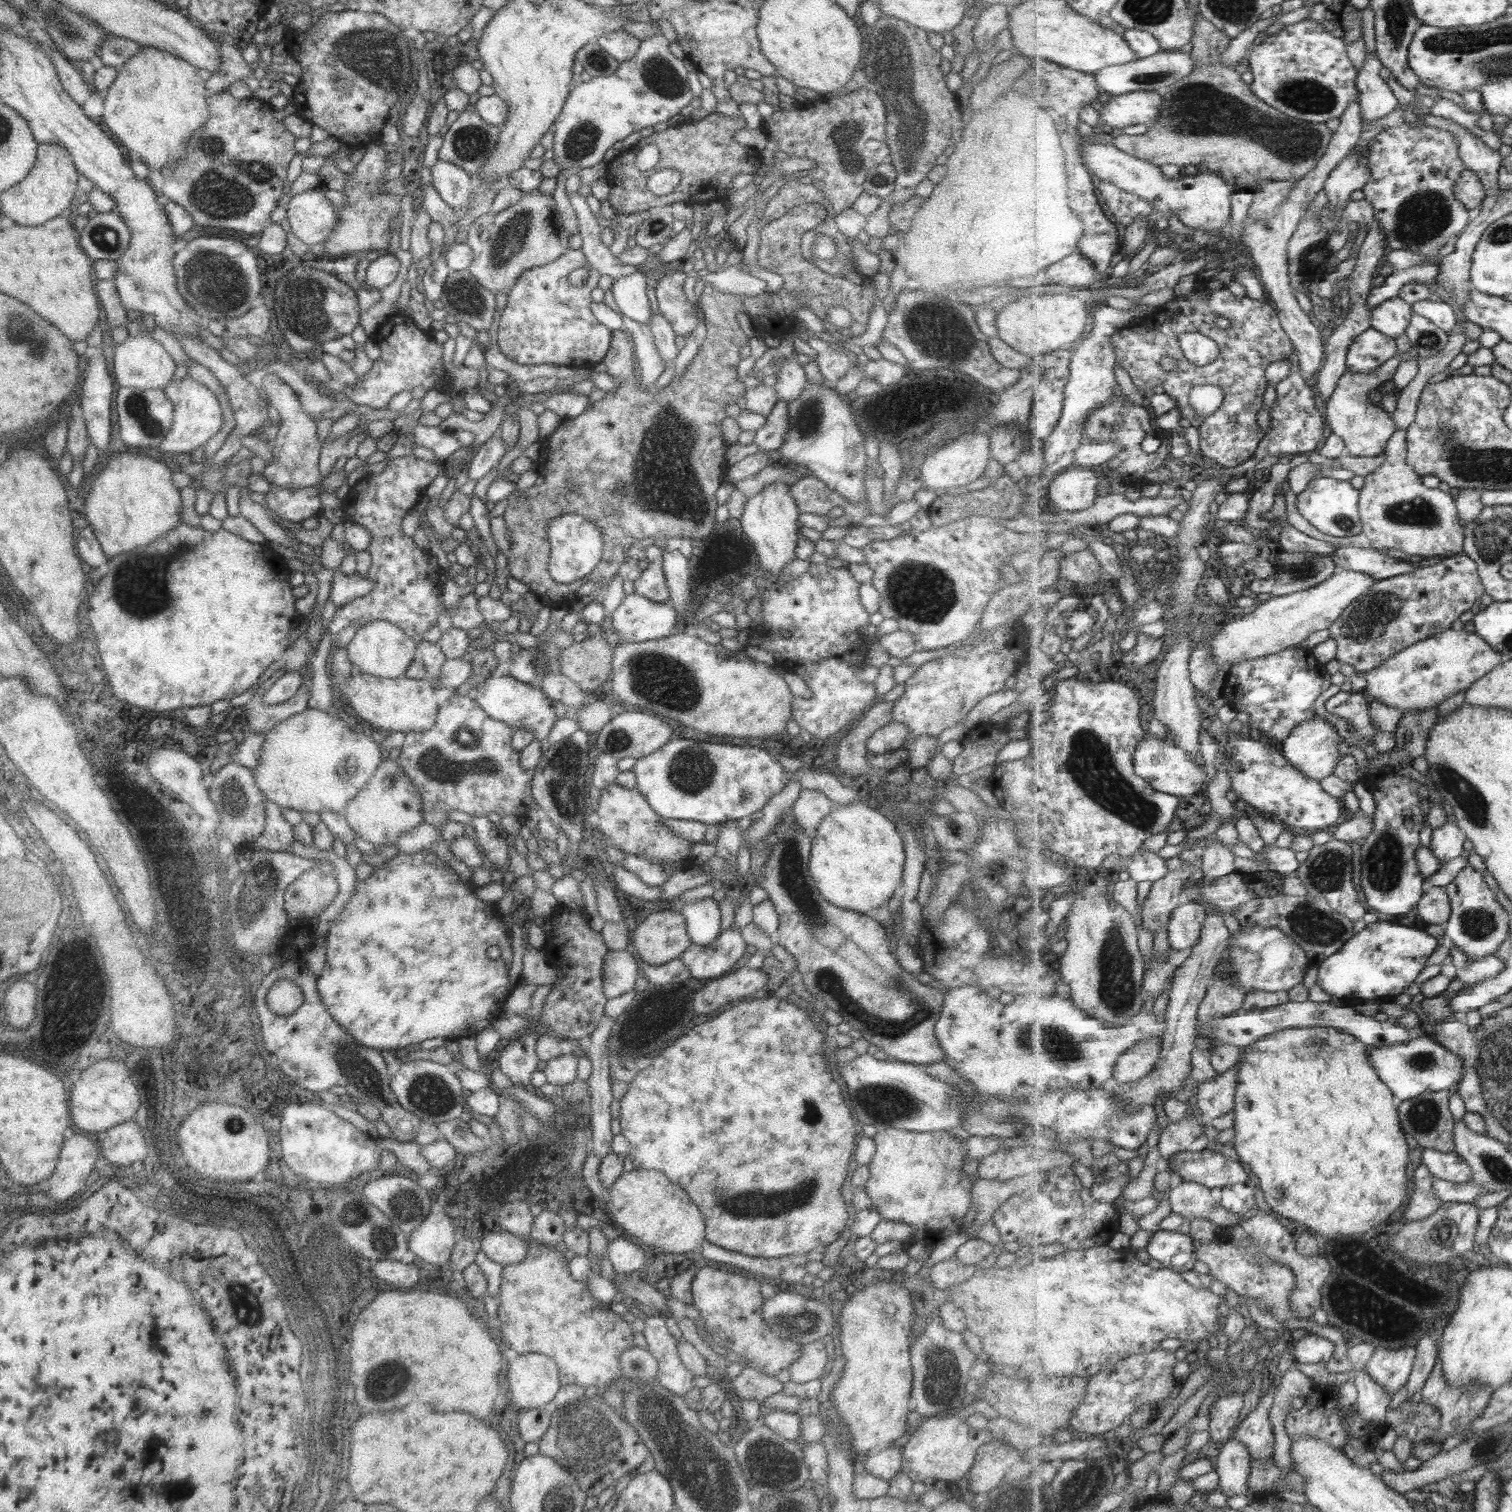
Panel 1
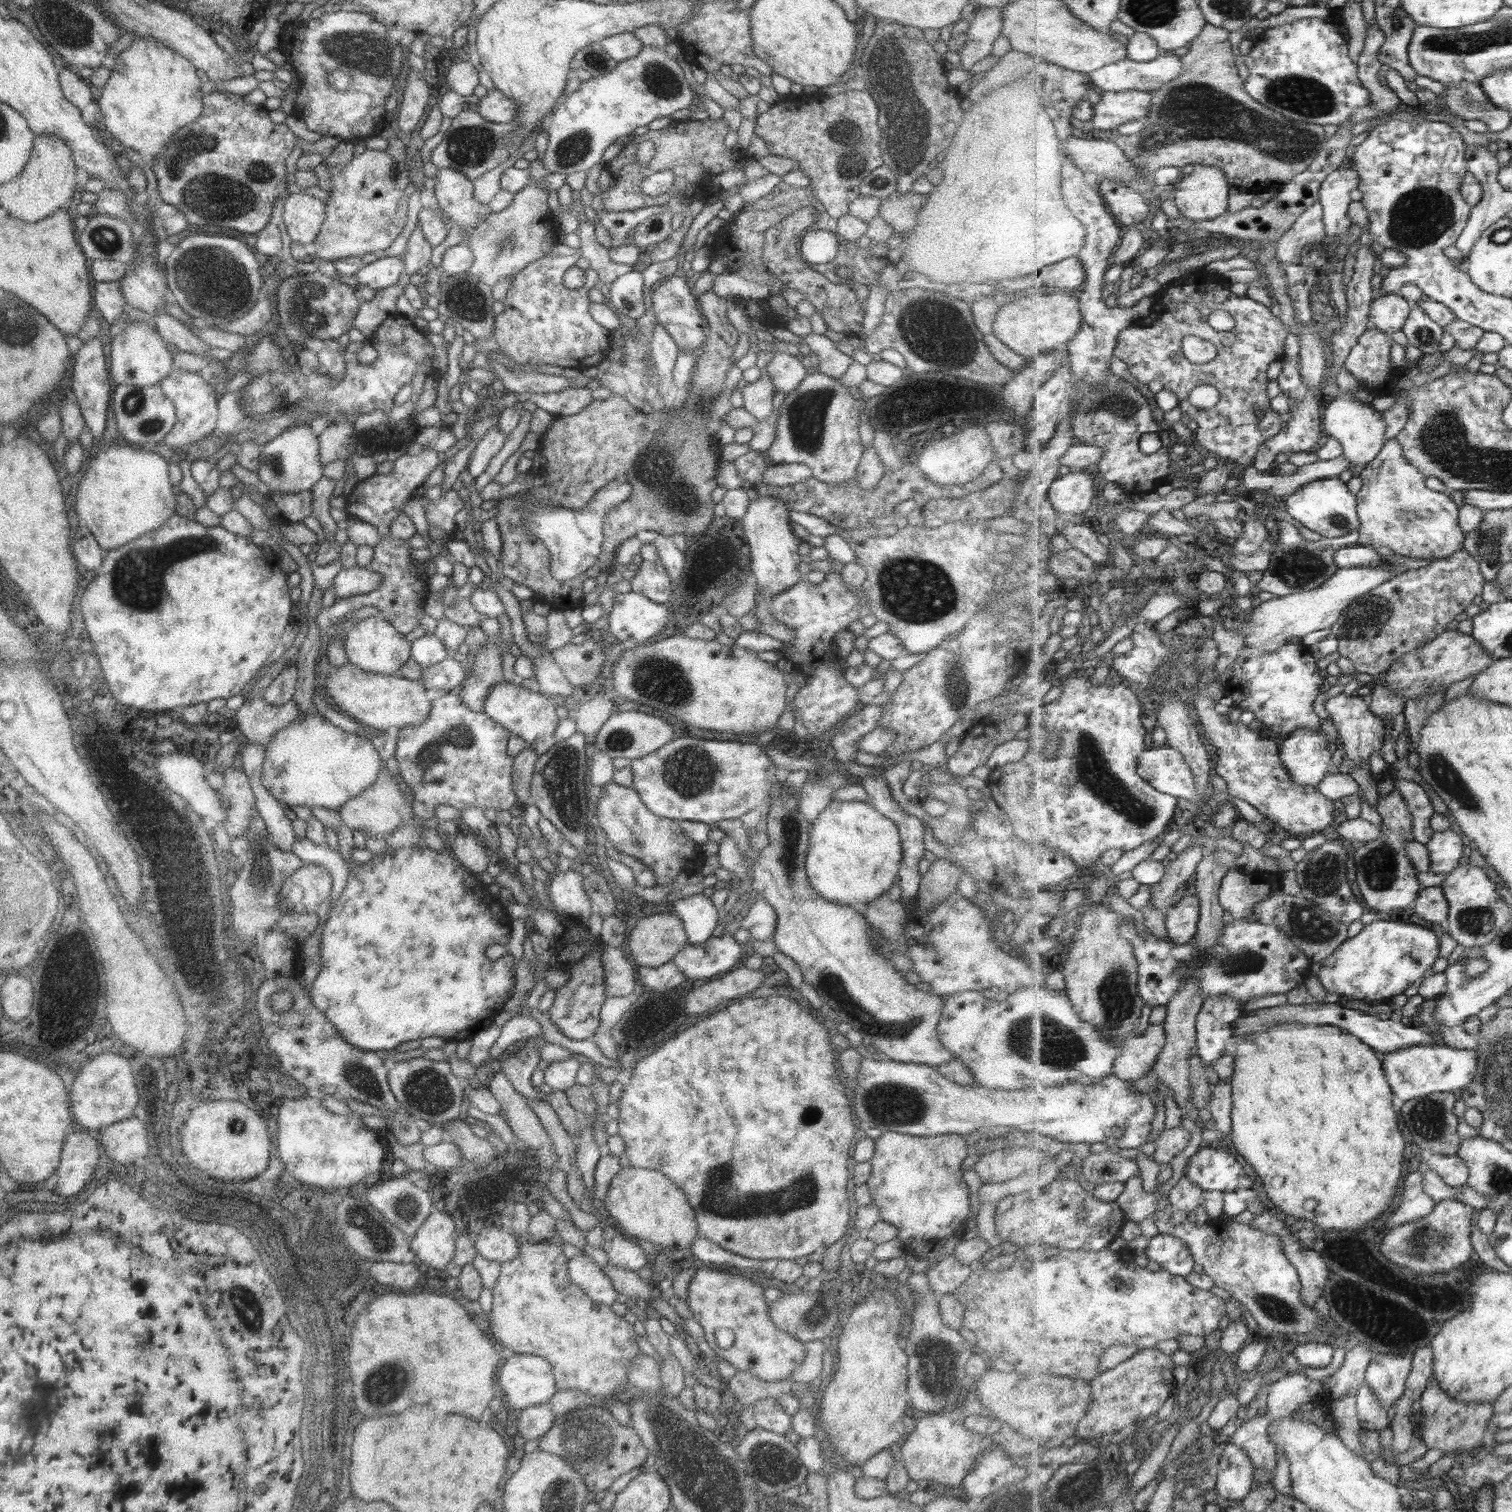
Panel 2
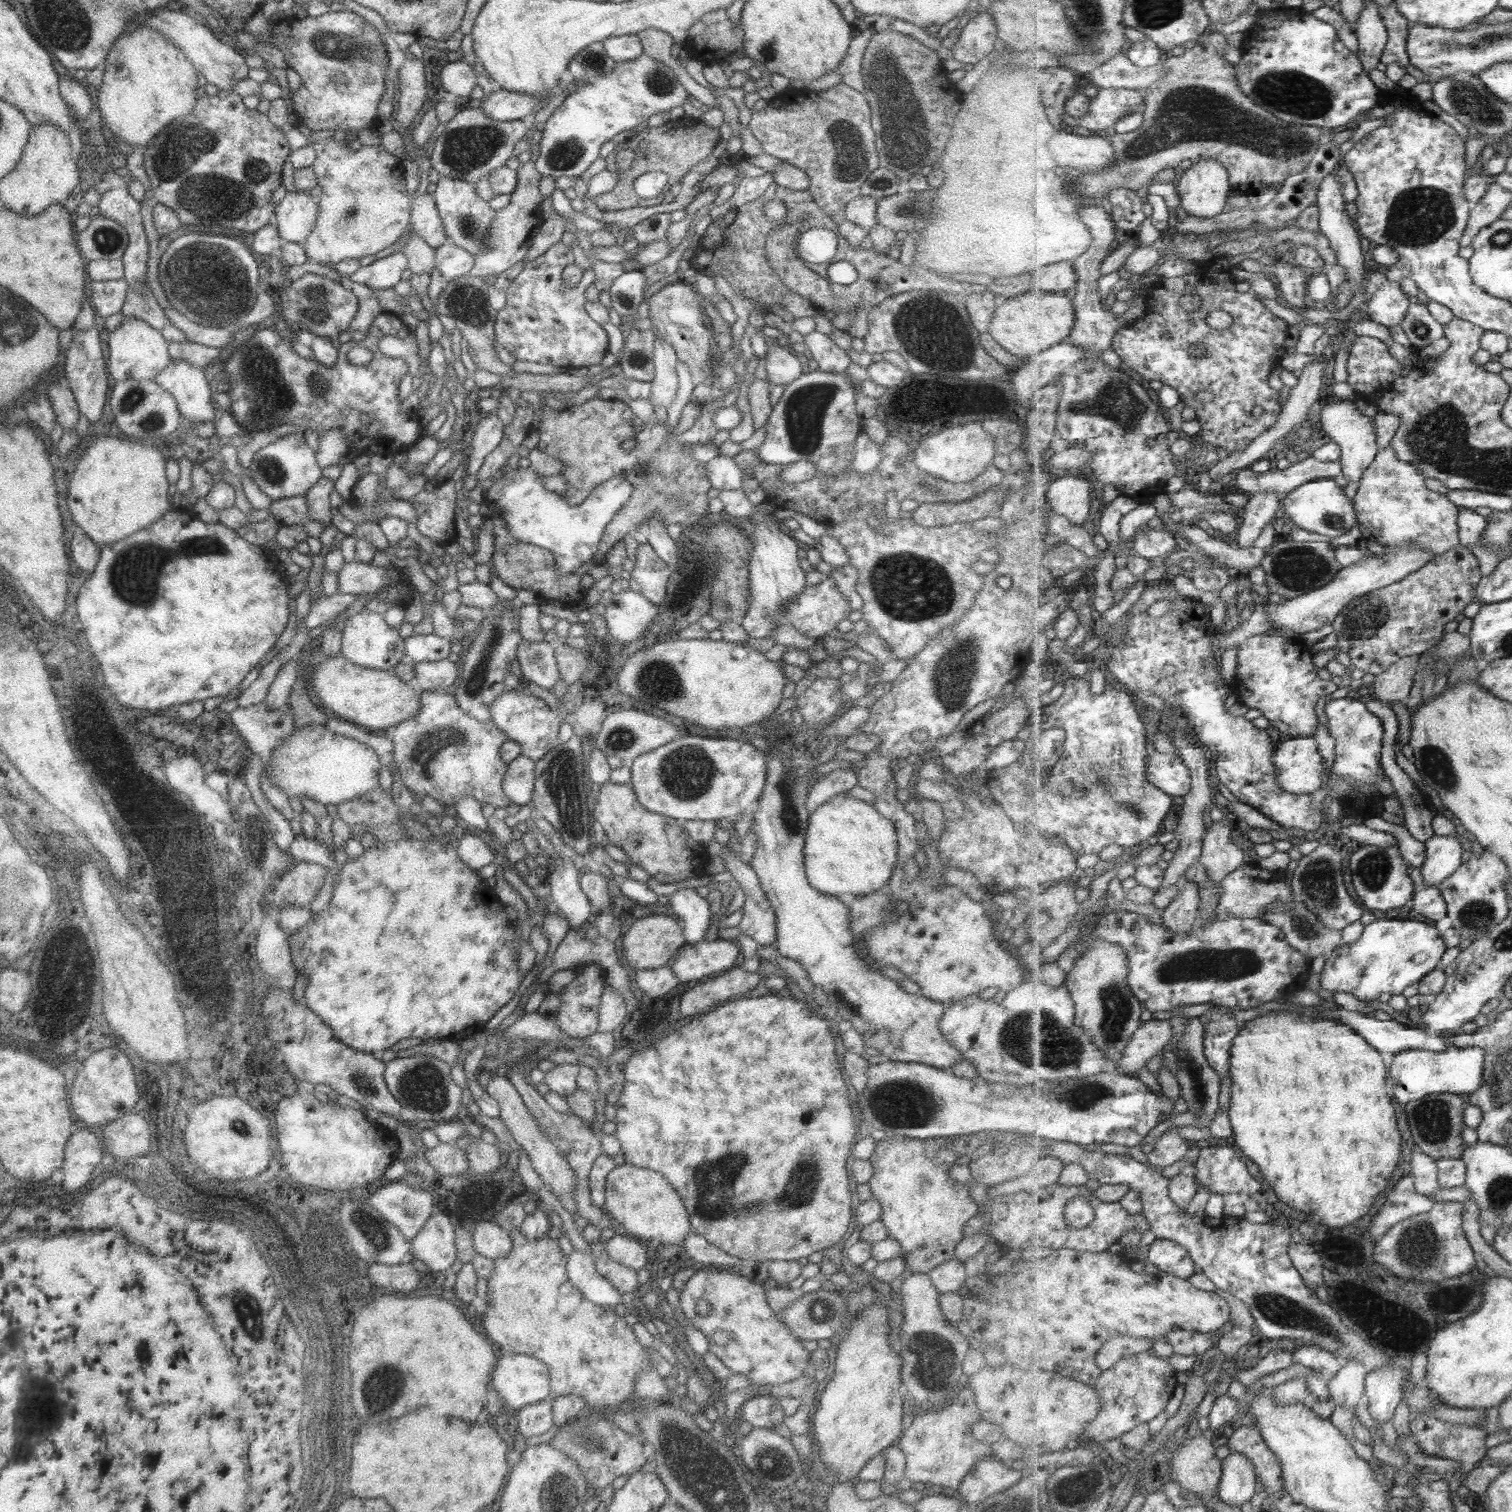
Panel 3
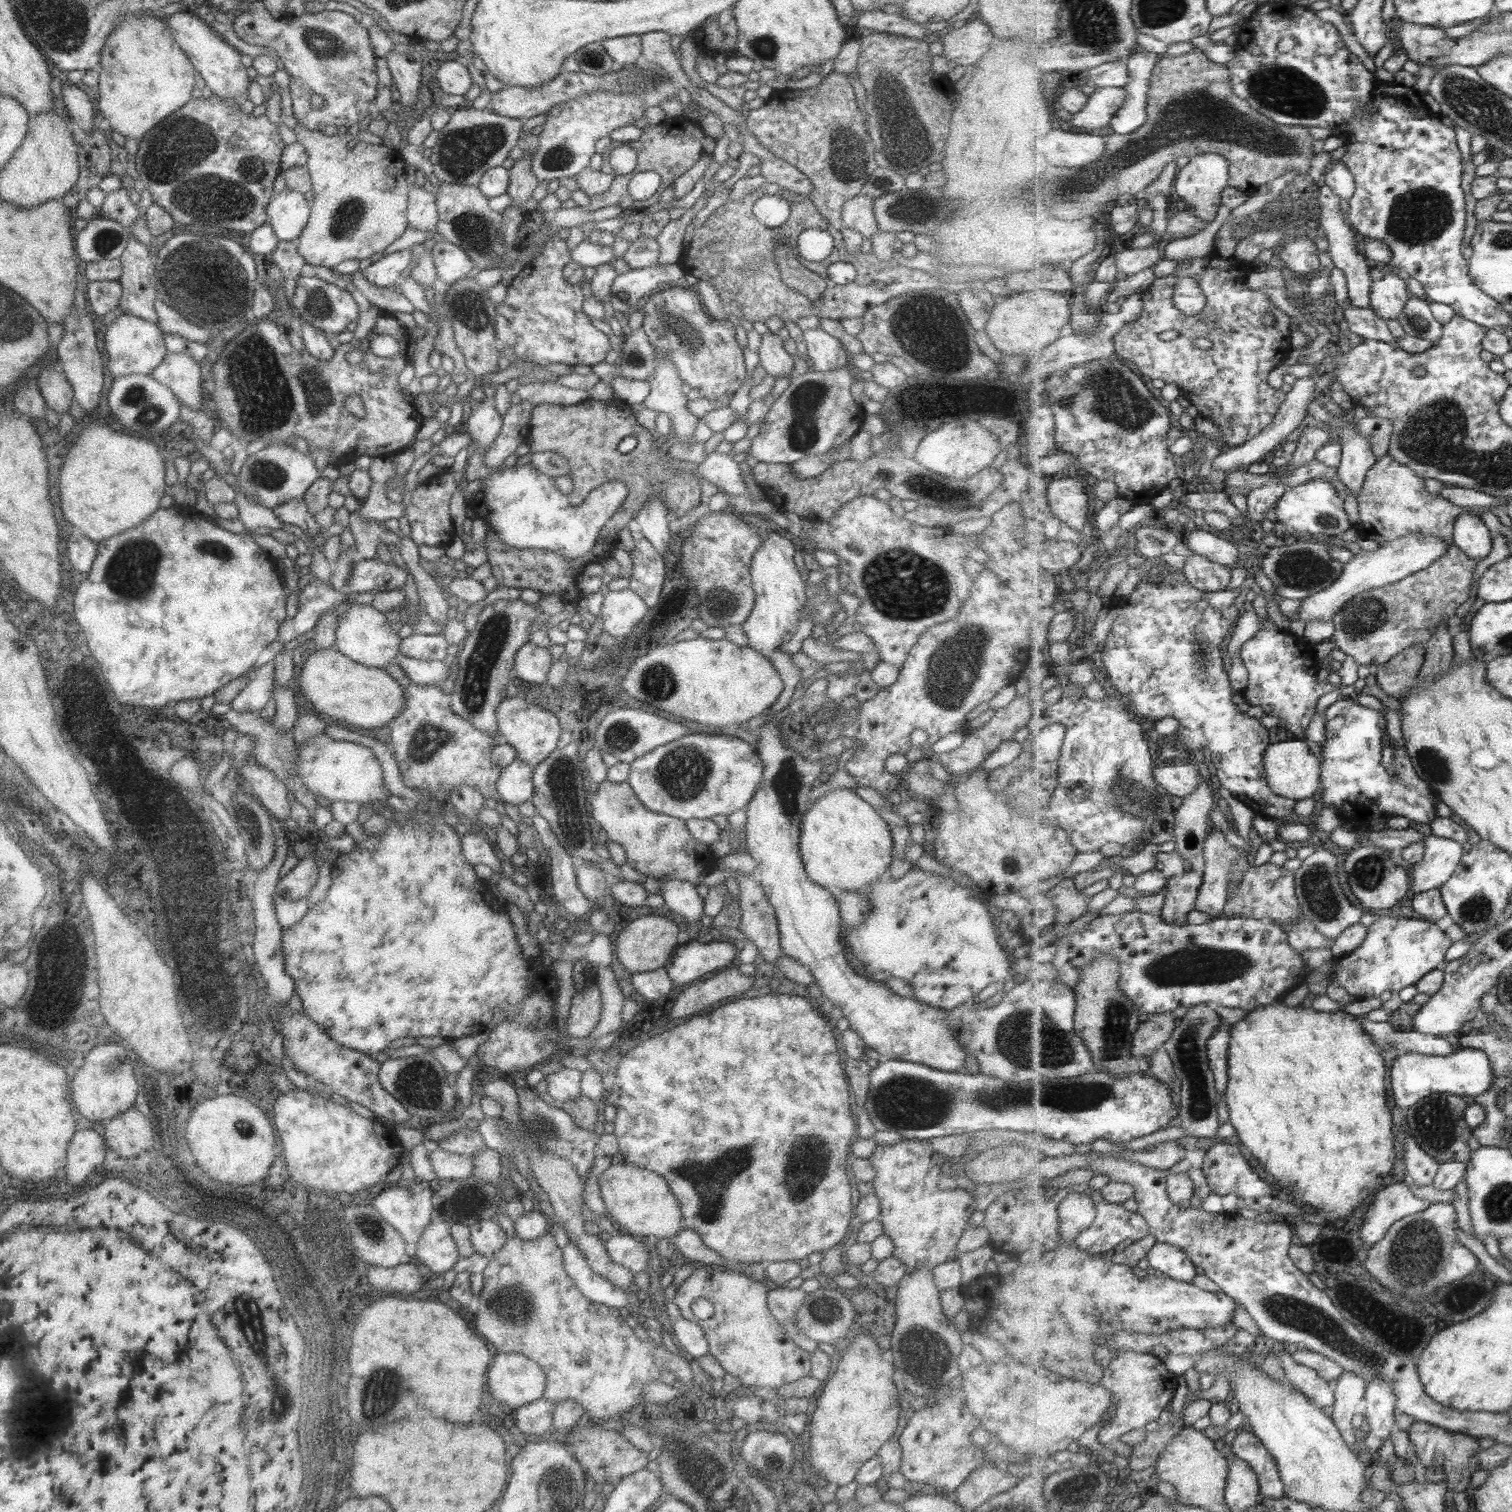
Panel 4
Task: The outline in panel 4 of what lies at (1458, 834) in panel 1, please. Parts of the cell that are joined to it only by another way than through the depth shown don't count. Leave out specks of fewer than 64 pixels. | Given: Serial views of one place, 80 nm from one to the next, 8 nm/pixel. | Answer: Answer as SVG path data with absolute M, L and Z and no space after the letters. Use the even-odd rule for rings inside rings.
M1429 835L1424 840L1426 851L1421 862L1413 865L1412 894L1425 892L1429 889L1441 888L1455 874L1465 850L1460 842L1443 838L1437 835Z

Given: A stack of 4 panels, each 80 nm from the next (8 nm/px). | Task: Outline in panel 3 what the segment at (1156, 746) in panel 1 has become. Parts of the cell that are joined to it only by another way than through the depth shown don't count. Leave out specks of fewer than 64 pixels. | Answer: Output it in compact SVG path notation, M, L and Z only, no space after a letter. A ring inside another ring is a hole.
M1158 752L1148 756L1148 781L1167 794L1184 797L1192 789L1192 773L1177 752Z

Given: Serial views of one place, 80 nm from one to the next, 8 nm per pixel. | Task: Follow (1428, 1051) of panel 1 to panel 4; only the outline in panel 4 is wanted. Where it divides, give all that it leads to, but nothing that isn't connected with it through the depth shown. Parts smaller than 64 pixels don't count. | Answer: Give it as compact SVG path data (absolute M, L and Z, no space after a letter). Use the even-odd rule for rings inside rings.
M1457 1046L1457 1049L1448 1055L1405 1053L1394 1060L1390 1069L1390 1085L1394 1102L1399 1108L1408 1111L1423 1097L1433 1093L1445 1092L1474 1098L1492 1089L1491 1085L1496 1081L1493 1075L1493 1063L1484 1050Z

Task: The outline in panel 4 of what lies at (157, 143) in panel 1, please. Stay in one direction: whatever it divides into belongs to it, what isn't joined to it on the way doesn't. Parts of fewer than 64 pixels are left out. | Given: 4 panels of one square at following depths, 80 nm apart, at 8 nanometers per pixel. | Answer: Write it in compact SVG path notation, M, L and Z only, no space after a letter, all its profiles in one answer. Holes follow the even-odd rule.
M142 14L135 15L125 15L119 23L117 23L117 27L113 29L113 32L109 34L109 37L105 39L104 47L101 49L100 59L98 62L98 83L97 86L97 94L99 94L99 100L97 100L97 110L103 116L103 119L106 121L106 126L111 130L115 130L117 134L121 134L124 138L133 138L133 140L139 141L146 134L153 129L153 126L159 124L159 122L163 121L163 118L169 117L169 114L175 113L175 111L181 109L184 105L189 103L191 99L191 90L193 90L193 72L194 68L191 66L191 63L181 49L177 47L177 43L171 39L171 33L169 33L169 29L167 29L167 25L163 23L163 18L156 17L146 17L140 18Z

